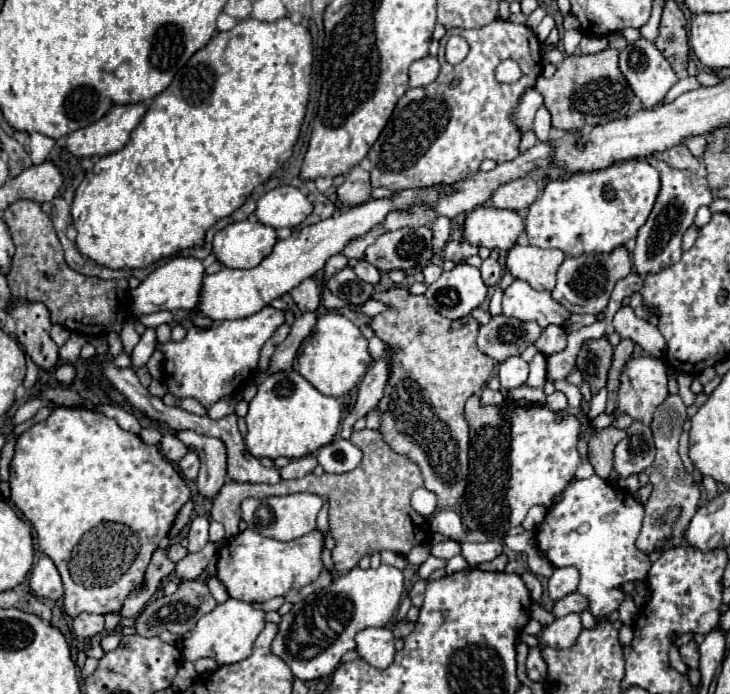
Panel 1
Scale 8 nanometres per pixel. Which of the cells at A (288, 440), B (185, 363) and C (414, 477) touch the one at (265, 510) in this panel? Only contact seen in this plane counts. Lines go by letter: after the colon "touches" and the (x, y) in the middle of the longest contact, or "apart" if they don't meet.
A: apart
B: apart
C: touches (276, 495)

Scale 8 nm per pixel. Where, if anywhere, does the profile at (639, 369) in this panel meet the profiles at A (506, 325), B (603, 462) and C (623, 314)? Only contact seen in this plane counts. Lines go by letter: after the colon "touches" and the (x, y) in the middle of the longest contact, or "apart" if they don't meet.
A: apart
B: touches (602, 427)
C: touches (652, 356)

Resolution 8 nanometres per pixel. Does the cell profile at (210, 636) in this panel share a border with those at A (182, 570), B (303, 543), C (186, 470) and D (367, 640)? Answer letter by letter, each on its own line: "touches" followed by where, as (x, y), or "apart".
A: apart
B: touches (240, 599)
C: apart
D: apart

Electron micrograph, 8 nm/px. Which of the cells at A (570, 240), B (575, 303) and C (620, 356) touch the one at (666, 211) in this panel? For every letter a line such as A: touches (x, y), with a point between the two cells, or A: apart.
A: touches (657, 193)
B: touches (632, 260)
C: apart

